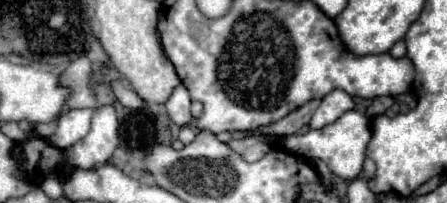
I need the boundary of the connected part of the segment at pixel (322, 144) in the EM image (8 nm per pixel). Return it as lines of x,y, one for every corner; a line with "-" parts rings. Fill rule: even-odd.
348,110
330,126
284,138
284,146
292,154
298,154
298,156
304,156
310,160
322,160
332,170
332,174
336,174
344,180
354,180
362,172
362,164
366,158
366,146
368,146
370,138
372,138
372,120
358,110

